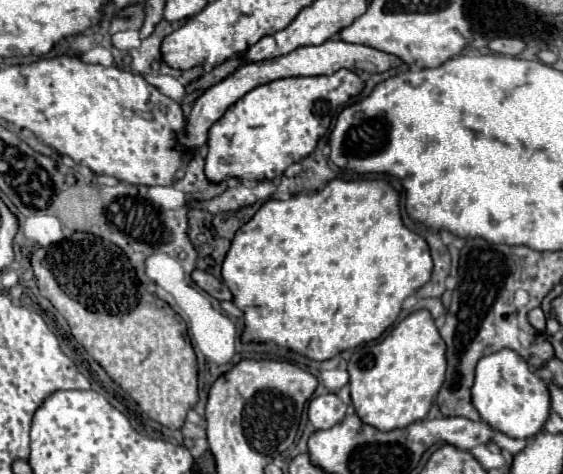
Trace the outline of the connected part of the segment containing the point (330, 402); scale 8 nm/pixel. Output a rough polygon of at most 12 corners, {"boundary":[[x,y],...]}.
{"boundary":[[338,394],[312,398],[308,418],[316,430],[332,428],[346,414]]}

